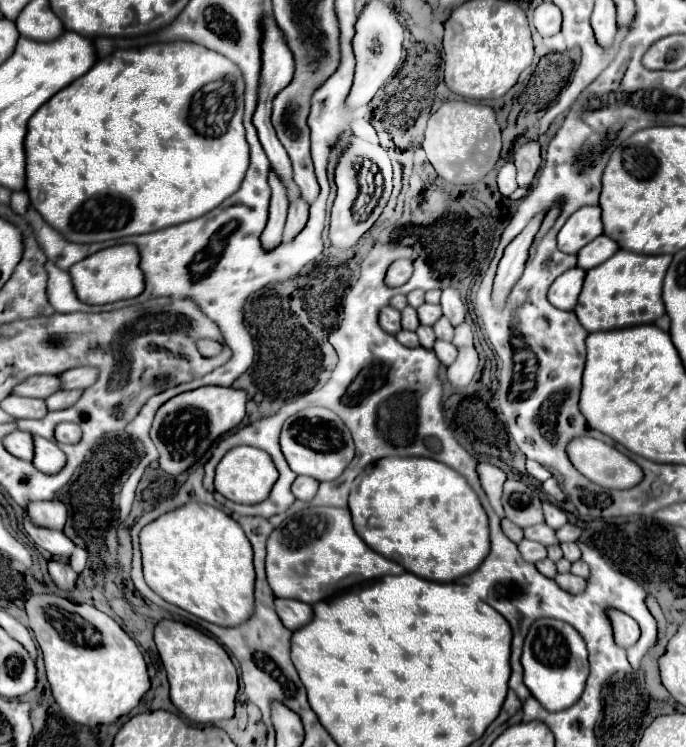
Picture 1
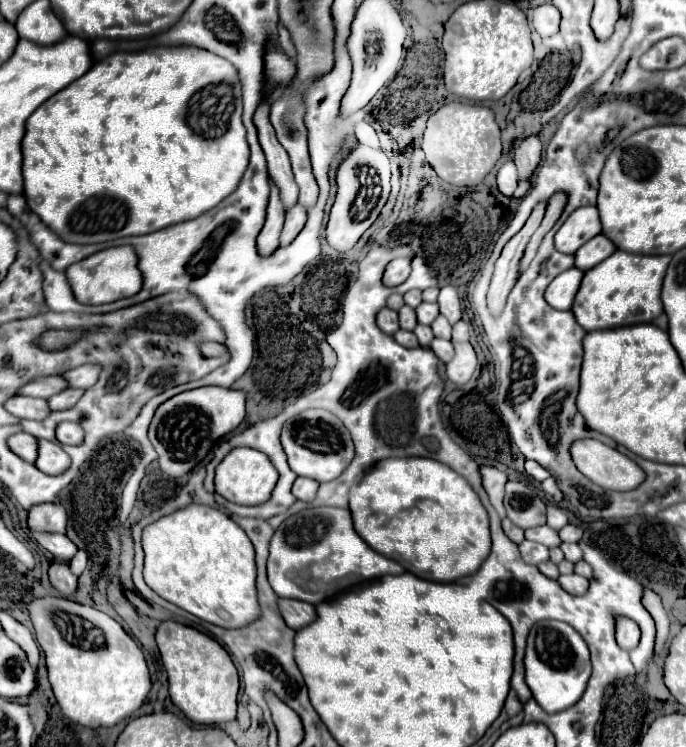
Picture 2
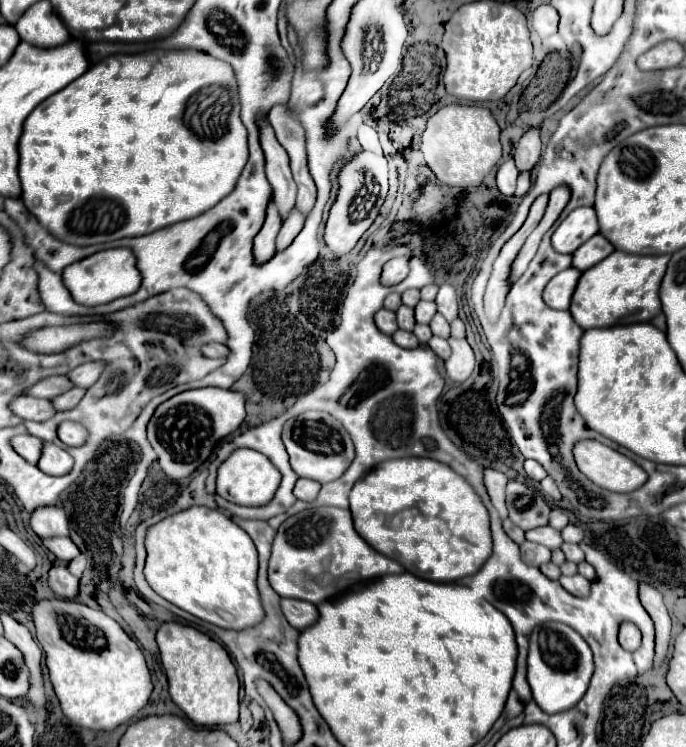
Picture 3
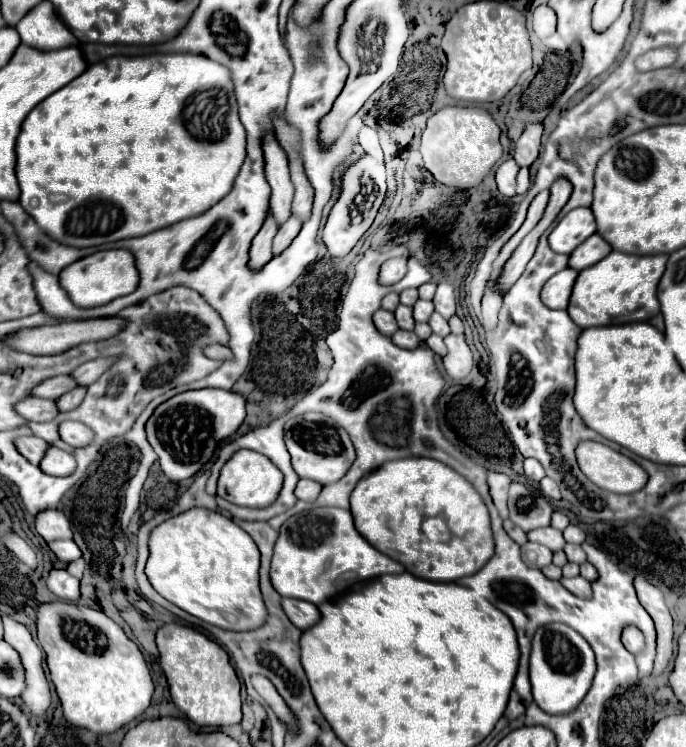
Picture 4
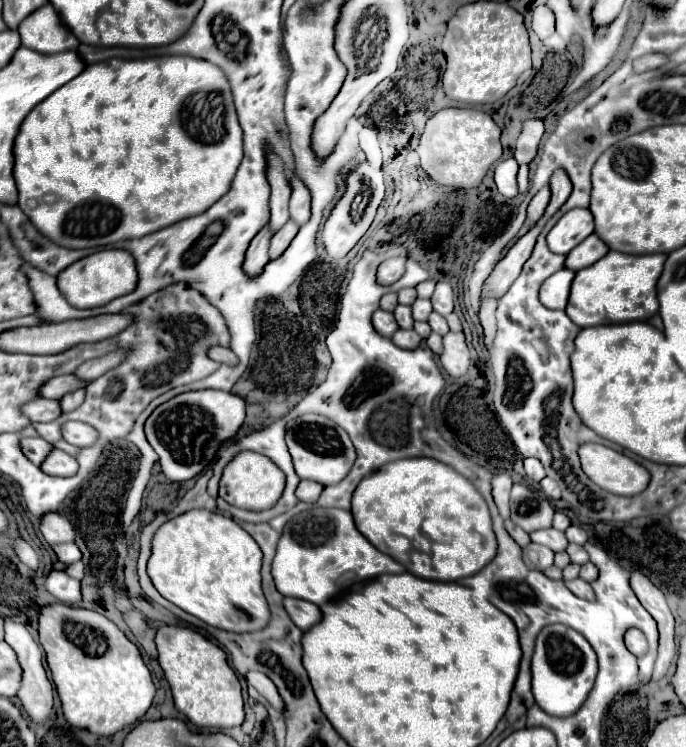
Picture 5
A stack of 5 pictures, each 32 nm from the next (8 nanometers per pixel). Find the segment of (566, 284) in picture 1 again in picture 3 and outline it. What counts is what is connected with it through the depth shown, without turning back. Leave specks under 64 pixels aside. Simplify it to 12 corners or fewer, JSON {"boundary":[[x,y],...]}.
{"boundary":[[568,268],[544,288],[544,302],[568,310],[580,272]]}

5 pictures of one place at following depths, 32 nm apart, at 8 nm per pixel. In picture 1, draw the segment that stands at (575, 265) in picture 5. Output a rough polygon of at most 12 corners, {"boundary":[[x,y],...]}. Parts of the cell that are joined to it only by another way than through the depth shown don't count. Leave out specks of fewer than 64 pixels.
{"boundary":[[602,234],[576,254],[578,268],[608,260],[618,244]]}

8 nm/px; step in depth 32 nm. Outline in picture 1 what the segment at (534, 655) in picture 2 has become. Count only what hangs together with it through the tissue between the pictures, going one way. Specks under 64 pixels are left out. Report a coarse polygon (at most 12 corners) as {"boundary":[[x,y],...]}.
{"boundary":[[552,618],[524,640],[524,684],[548,712],[582,696],[582,636]]}

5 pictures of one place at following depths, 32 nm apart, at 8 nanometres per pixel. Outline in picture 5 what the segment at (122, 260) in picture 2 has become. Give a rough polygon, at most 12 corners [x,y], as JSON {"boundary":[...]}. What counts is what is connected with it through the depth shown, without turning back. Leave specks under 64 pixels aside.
{"boundary":[[126,250],[94,252],[58,274],[74,308],[96,308],[136,288]]}

